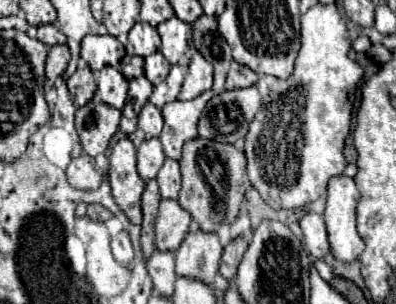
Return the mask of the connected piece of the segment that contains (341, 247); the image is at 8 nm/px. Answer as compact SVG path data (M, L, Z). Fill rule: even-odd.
M338 175L328 181L326 227L332 255L338 261L356 261L364 251L364 241L356 231L356 205L360 191L352 177Z

